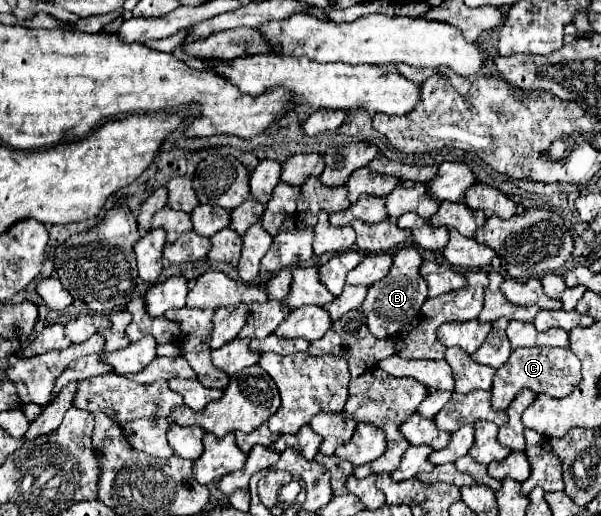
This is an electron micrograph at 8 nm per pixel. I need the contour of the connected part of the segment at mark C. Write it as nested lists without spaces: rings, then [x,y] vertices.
[[[522,347],[514,349],[510,359],[496,371],[492,385],[492,407],[496,411],[508,409],[512,399],[522,389],[532,389],[534,393],[546,393],[550,397],[566,397],[572,393],[574,385],[580,383],[580,361],[570,349],[562,347]]]

